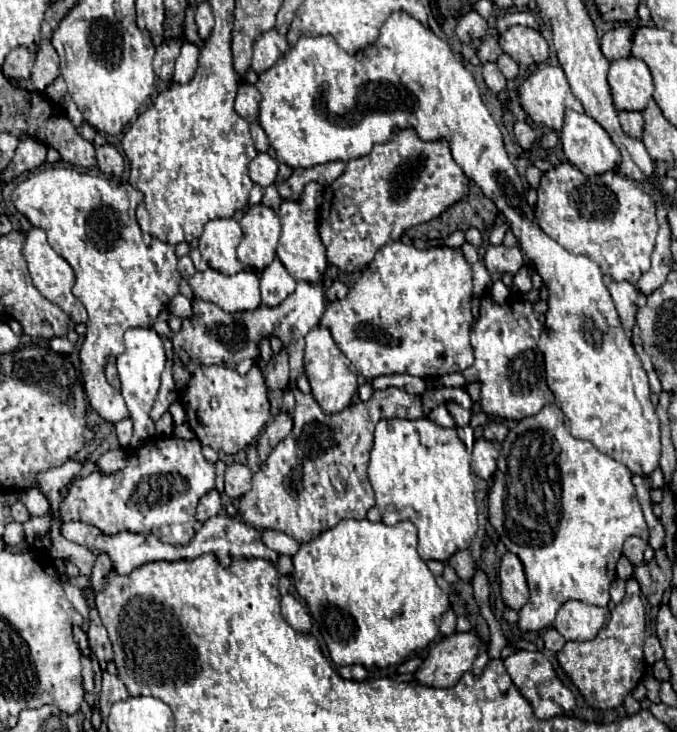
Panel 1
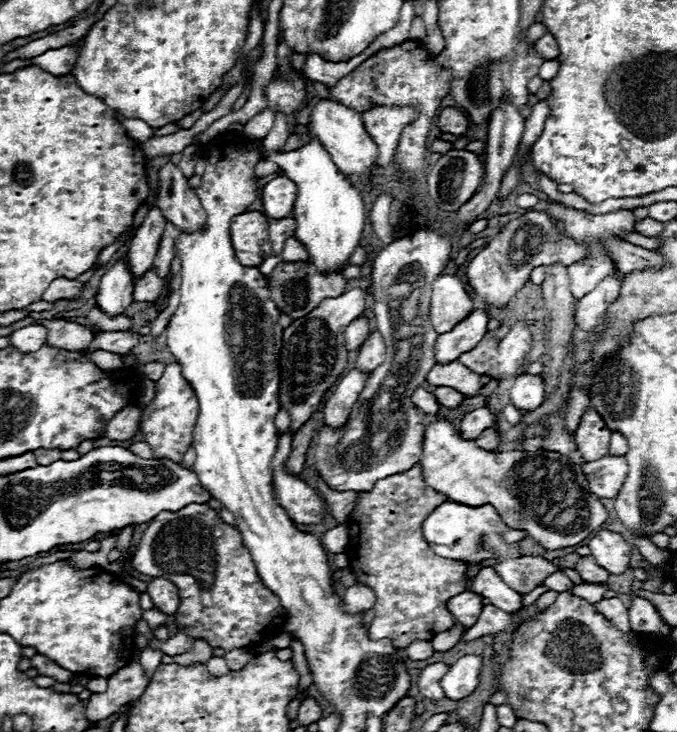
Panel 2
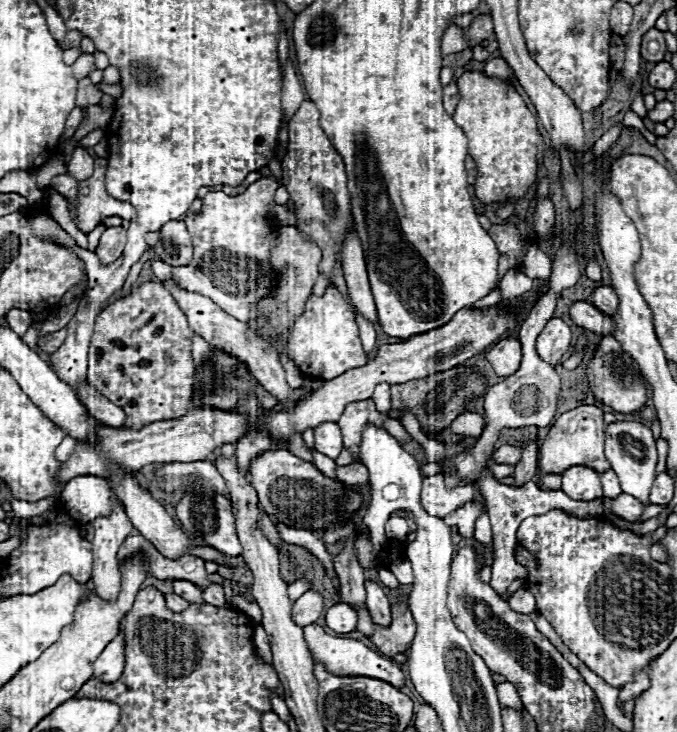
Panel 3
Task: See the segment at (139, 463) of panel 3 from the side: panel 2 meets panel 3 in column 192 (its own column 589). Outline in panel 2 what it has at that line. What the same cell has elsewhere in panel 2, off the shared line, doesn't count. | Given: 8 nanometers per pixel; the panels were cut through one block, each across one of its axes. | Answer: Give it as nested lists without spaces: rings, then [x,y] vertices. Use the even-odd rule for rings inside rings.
[[[588,408],[580,420],[580,426],[576,428],[574,440],[578,444],[578,450],[584,458],[584,462],[592,462],[592,458],[602,458],[608,454],[608,444],[610,444],[610,430],[596,414],[596,410]]]

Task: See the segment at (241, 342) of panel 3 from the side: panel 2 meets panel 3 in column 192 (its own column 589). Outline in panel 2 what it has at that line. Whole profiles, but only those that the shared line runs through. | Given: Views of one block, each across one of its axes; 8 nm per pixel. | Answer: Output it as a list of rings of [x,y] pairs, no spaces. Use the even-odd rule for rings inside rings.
[[[606,278],[604,282],[600,282],[600,286],[596,286],[592,292],[588,292],[584,298],[578,300],[576,322],[578,322],[580,330],[588,332],[596,326],[598,318],[606,312],[606,308],[612,302],[616,302],[616,298],[620,294],[620,286],[622,286],[622,282],[618,278]]]

